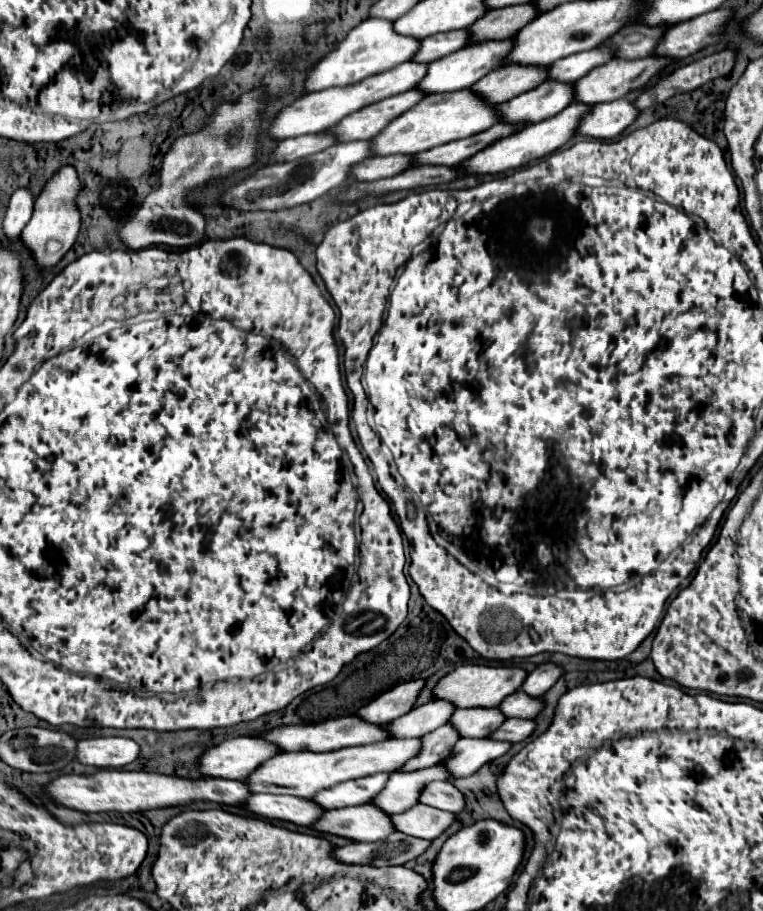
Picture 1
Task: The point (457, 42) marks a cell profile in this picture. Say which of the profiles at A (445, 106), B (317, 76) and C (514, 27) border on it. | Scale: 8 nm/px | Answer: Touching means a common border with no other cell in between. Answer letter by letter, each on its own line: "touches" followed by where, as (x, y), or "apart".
A: apart
B: touches (415, 50)
C: touches (469, 35)

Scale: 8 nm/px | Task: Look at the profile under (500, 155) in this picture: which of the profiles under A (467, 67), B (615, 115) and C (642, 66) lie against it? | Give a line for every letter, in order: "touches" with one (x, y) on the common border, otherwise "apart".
A: apart
B: touches (579, 120)
C: touches (581, 104)

